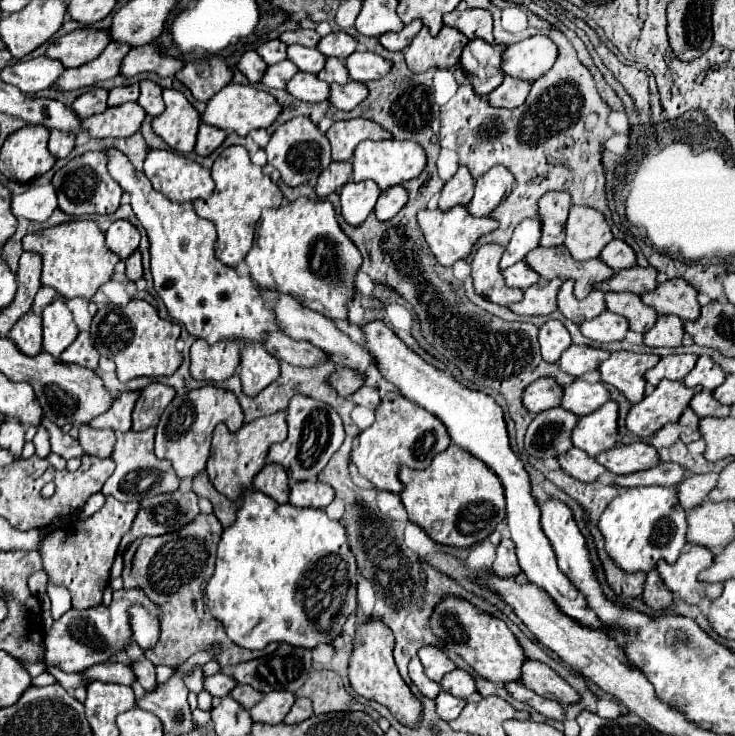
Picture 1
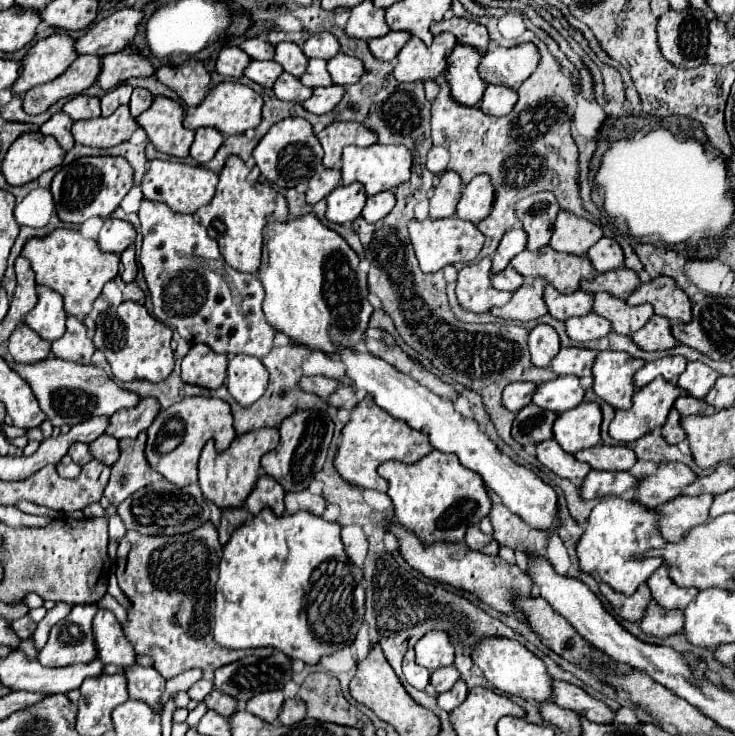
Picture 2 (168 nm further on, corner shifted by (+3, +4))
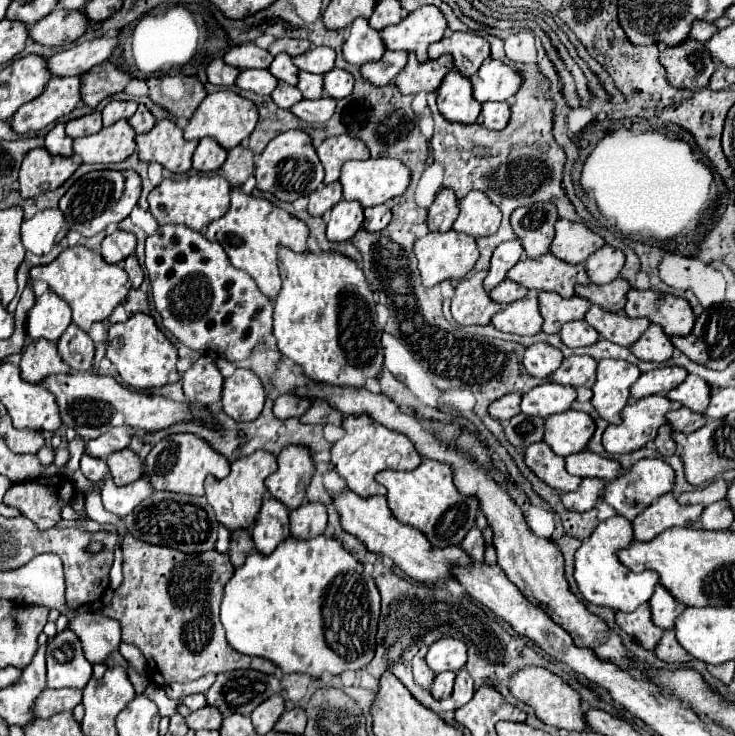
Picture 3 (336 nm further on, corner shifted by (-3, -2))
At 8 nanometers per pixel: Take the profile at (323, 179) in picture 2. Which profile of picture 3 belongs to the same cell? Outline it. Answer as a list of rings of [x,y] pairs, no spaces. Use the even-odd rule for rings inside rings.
[[[334,182],[334,184],[322,184],[314,194],[308,196],[308,212],[312,216],[322,216],[324,212],[328,212],[340,198],[342,198],[342,184]]]

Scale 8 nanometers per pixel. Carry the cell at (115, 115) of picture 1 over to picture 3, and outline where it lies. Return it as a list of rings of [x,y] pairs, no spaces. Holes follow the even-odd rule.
[[[118,120],[108,128],[102,128],[98,134],[82,136],[74,140],[74,154],[82,158],[82,162],[122,162],[126,160],[136,144],[134,144],[134,128],[128,120]]]

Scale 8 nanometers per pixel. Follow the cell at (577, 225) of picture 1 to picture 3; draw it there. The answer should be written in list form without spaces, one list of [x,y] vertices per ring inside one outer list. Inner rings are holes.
[[[558,220],[556,222],[556,238],[552,242],[550,252],[570,264],[582,264],[586,258],[604,246],[604,238],[588,230],[580,222]]]

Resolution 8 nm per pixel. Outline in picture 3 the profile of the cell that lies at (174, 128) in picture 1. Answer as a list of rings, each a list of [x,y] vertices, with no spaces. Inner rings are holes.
[[[168,118],[156,122],[156,126],[136,136],[138,156],[144,162],[158,162],[174,174],[182,174],[192,168],[192,154],[196,140],[184,140],[182,130]]]

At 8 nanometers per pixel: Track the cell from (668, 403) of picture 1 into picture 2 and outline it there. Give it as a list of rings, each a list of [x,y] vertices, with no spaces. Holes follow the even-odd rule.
[[[656,378],[644,388],[636,390],[632,396],[632,406],[628,410],[618,410],[610,422],[608,434],[616,442],[628,444],[648,434],[652,428],[664,424],[674,400],[684,392],[666,382],[664,378]]]

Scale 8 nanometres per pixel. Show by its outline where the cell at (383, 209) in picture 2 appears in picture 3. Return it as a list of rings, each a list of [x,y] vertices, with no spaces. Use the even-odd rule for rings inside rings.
[[[378,204],[378,206],[372,206],[372,208],[366,208],[364,210],[364,228],[368,230],[368,232],[378,232],[378,230],[382,230],[382,228],[386,228],[388,224],[390,224],[390,220],[392,220],[392,208],[388,206],[388,204]]]

